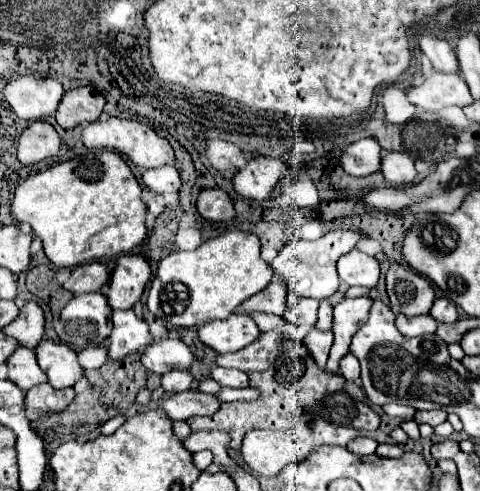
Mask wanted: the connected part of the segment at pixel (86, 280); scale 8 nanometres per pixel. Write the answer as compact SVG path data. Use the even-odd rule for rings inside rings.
M94 261L94 263L84 263L76 269L72 269L70 279L64 283L64 289L80 295L80 293L92 293L92 291L100 291L102 285L108 281L108 269Z

